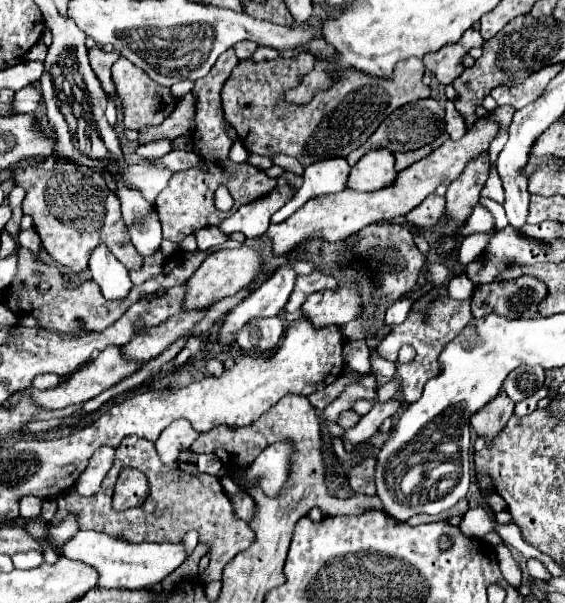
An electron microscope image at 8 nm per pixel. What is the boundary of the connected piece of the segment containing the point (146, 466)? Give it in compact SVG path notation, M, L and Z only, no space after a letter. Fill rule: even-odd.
M138 436L124 438L122 444L116 448L114 464L94 498L82 498L76 490L66 490L66 494L60 494L56 502L58 512L50 521L52 525L64 522L68 516L76 516L80 530L96 530L108 536L122 536L128 542L180 542L188 530L198 530L200 540L212 544L208 552L207 576L202 576L203 582L222 580L224 566L238 552L246 550L246 546L250 546L250 542L254 540L254 532L250 530L250 526L234 516L232 504L216 476L198 474L196 466L188 462L164 466L154 450L154 442L142 440ZM122 466L138 468L146 474L150 482L150 498L146 498L146 502L134 510L114 512L110 506L112 490L118 478L118 470L122 470Z

